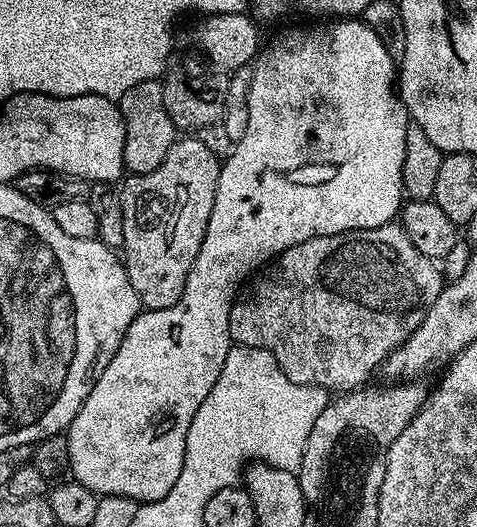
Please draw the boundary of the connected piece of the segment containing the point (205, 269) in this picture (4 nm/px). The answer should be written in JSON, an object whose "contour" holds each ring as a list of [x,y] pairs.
{"contour":[[[341,17],[336,21],[317,21],[314,27],[293,27],[290,31],[281,31],[273,40],[266,42],[258,51],[256,59],[253,60],[251,66],[253,68],[253,76],[251,77],[251,93],[249,94],[249,116],[247,117],[247,129],[243,133],[243,137],[236,140],[233,145],[233,151],[227,156],[224,156],[221,172],[219,173],[219,185],[215,189],[215,205],[211,209],[211,221],[207,221],[207,233],[203,237],[203,245],[199,245],[199,253],[195,257],[195,265],[191,265],[191,273],[187,277],[187,285],[183,289],[183,293],[179,297],[179,301],[175,301],[175,305],[171,305],[167,309],[155,309],[154,311],[142,310],[140,313],[133,316],[129,320],[129,327],[125,331],[123,341],[119,345],[119,349],[111,357],[111,361],[101,371],[100,377],[93,383],[91,393],[87,393],[87,401],[83,401],[83,405],[79,409],[79,413],[75,413],[75,417],[71,421],[67,432],[67,453],[69,454],[69,471],[72,478],[76,482],[82,483],[87,489],[91,489],[93,494],[100,497],[103,495],[118,495],[119,497],[131,497],[138,505],[142,503],[153,503],[156,499],[161,499],[167,493],[171,493],[171,485],[175,485],[175,481],[179,481],[179,469],[183,469],[183,457],[185,456],[185,446],[187,445],[187,429],[191,429],[191,421],[195,417],[195,413],[199,409],[199,405],[203,405],[203,401],[207,397],[207,393],[211,393],[211,389],[215,385],[215,381],[219,381],[219,373],[223,373],[223,361],[227,361],[227,353],[231,346],[229,338],[229,322],[231,321],[231,309],[233,301],[237,298],[243,284],[254,273],[261,270],[262,267],[273,262],[278,255],[281,255],[287,249],[291,249],[295,245],[299,245],[308,239],[315,237],[323,237],[324,235],[338,235],[344,231],[362,231],[363,229],[375,229],[384,223],[392,223],[398,218],[399,212],[403,206],[403,153],[407,149],[407,129],[411,126],[409,111],[405,107],[405,103],[401,100],[398,88],[395,86],[395,61],[387,53],[387,49],[383,49],[383,41],[379,41],[379,37],[375,37],[375,33],[371,33],[371,29],[365,22],[357,17]]]}

